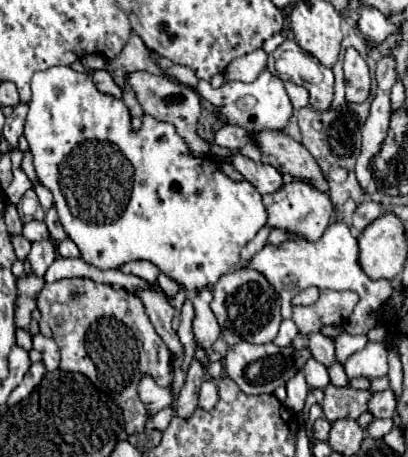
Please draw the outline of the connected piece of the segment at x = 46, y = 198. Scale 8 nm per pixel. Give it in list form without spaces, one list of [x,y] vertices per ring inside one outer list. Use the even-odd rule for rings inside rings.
[[[42,184],[36,185],[34,190],[36,195],[38,195],[38,201],[40,201],[42,209],[44,209],[44,211],[48,211],[48,209],[54,205],[54,201],[52,201],[52,193],[50,193],[50,190]]]

